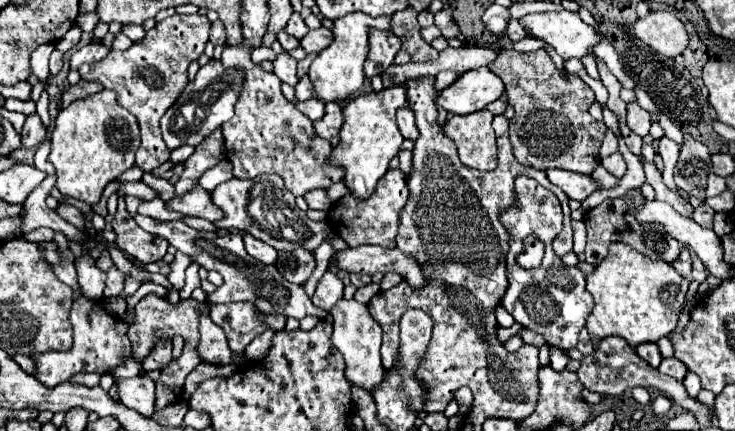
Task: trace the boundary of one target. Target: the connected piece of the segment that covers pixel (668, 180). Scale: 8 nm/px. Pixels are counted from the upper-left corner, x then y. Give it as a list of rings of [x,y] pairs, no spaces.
[[[663,136],[659,140],[658,154],[661,156],[664,163],[664,171],[662,173],[663,182],[671,190],[678,192],[679,188],[676,186],[674,182],[673,170],[676,166],[680,154],[679,145],[667,138],[666,136]]]

